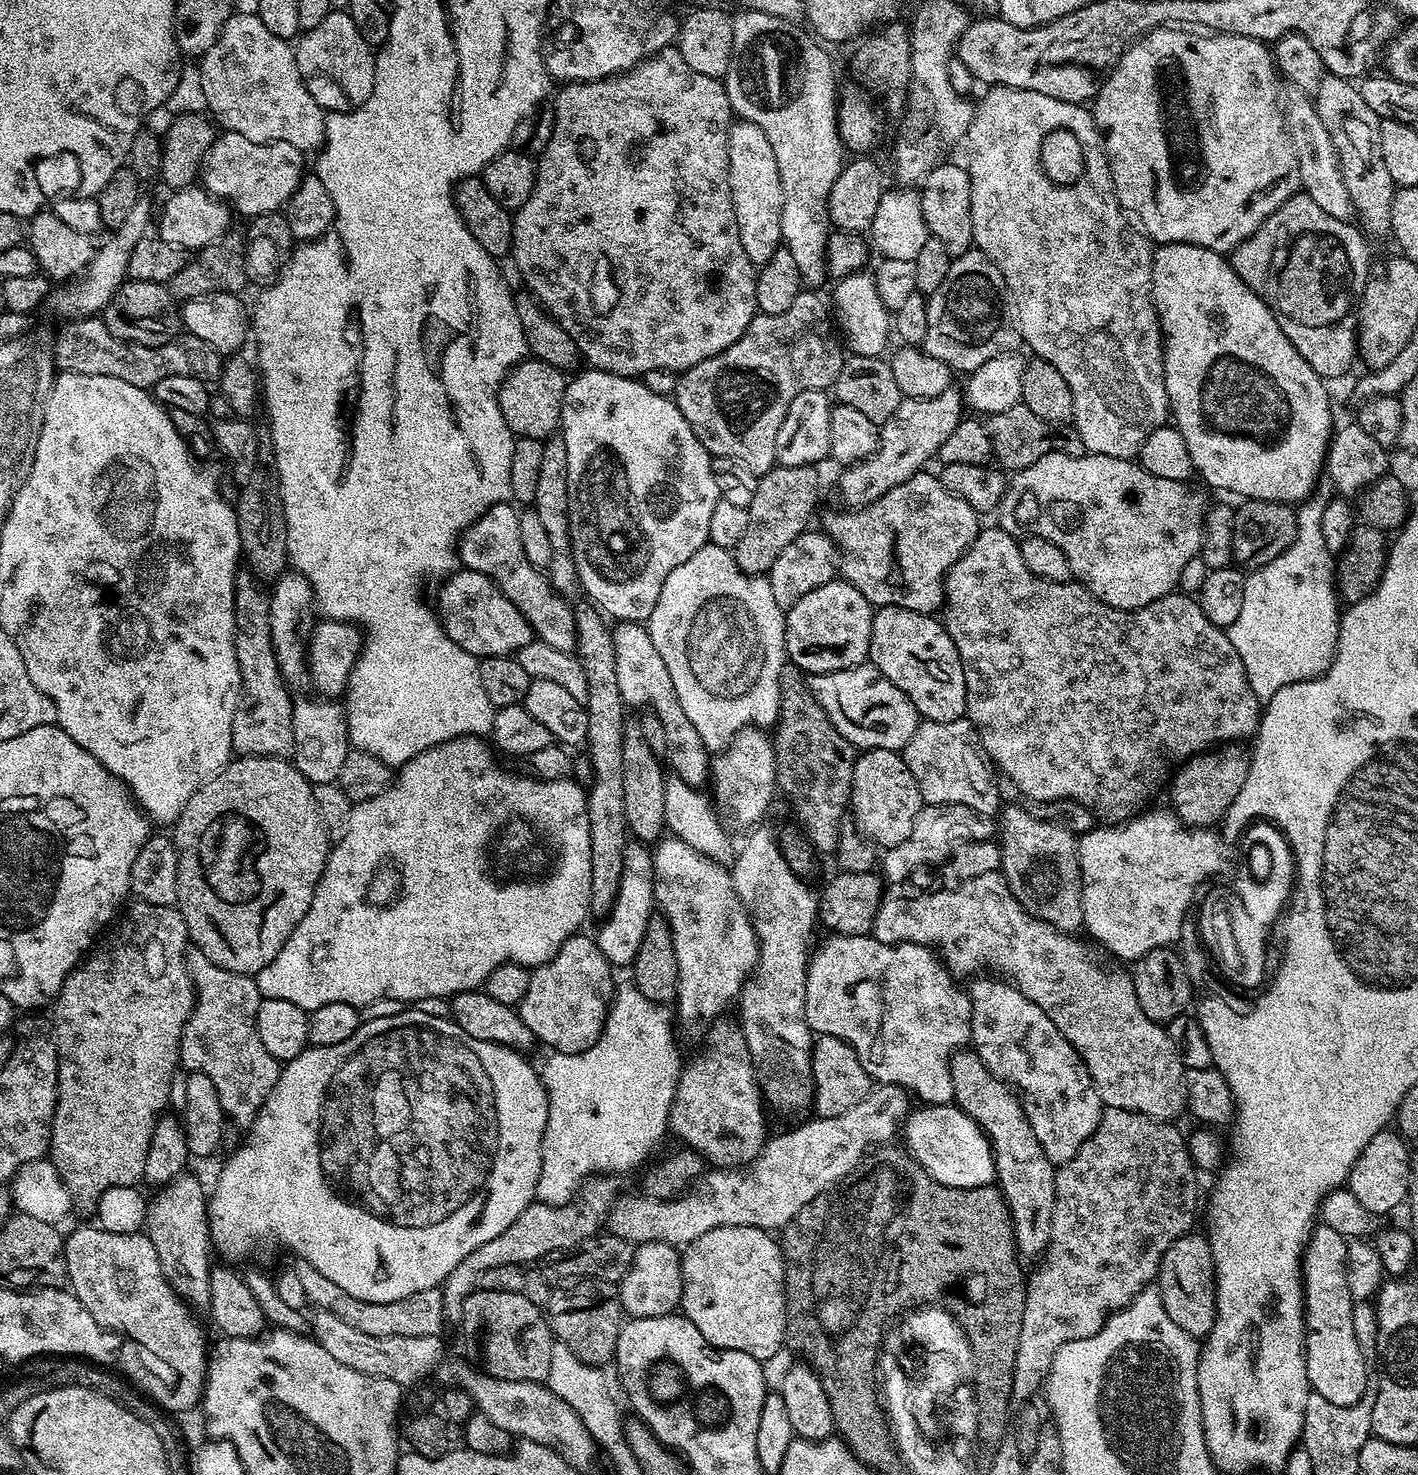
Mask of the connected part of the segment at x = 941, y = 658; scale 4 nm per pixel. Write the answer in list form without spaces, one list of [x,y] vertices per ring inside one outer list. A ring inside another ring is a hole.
[[[898,606],[877,607],[872,618],[872,641],[868,651],[871,663],[910,702],[915,706],[917,713],[925,721],[934,722],[954,722],[965,719],[968,710],[968,691],[966,690],[966,674],[962,666],[962,658],[958,654],[956,644],[950,638],[947,627],[943,623],[936,621],[935,615],[927,612],[915,612],[906,610]]]

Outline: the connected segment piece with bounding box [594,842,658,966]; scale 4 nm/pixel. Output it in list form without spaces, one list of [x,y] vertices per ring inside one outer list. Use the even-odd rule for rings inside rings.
[[[630,842],[626,846],[622,860],[622,882],[619,886],[618,898],[612,911],[608,913],[600,933],[595,933],[596,945],[602,950],[608,963],[613,966],[630,966],[636,960],[638,948],[642,946],[642,938],[646,938],[646,926],[650,926],[650,918],[657,911],[656,875],[654,874],[653,849],[644,842]]]

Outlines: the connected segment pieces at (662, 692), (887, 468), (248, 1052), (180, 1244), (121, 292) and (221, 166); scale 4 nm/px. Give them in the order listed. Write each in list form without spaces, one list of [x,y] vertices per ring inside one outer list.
[[[620,622],[612,628],[612,637],[616,646],[616,669],[618,670],[618,688],[625,705],[645,704],[653,708],[654,716],[662,720],[669,738],[670,759],[675,775],[693,786],[704,786],[710,780],[710,753],[698,730],[686,718],[686,710],[678,702],[674,694],[674,682],[670,682],[670,670],[666,670],[666,662],[662,662],[662,654],[658,654],[658,646],[650,638],[647,627],[640,622]]]
[[[959,387],[947,388],[934,398],[904,399],[898,410],[880,428],[880,445],[868,459],[849,464],[840,476],[840,496],[849,509],[865,508],[873,504],[882,494],[902,486],[914,474],[925,471],[931,456],[939,453],[941,446],[954,434],[954,430],[965,419],[966,403]]]
[[[189,947],[186,959],[192,984],[196,987],[196,1007],[192,1009],[184,1027],[180,1043],[180,1063],[188,1072],[206,1074],[206,1078],[210,1078],[210,1082],[214,1082],[218,1090],[218,1102],[222,1102],[225,1117],[231,1123],[233,1120],[238,1127],[247,1129],[260,1113],[270,1090],[274,1090],[282,1067],[281,1061],[274,1059],[266,1046],[262,1046],[262,1038],[258,1038],[256,1015],[262,999],[260,991],[253,977],[222,970],[214,962],[210,962],[210,958],[206,958],[200,948]]]
[[[189,1174],[175,1176],[163,1185],[156,1197],[151,1197],[146,1208],[146,1234],[158,1254],[160,1269],[168,1284],[189,1305],[207,1305],[208,1302],[208,1196],[206,1188]]]
[[[129,279],[114,294],[114,298],[102,313],[104,325],[123,340],[157,348],[175,340],[182,332],[182,308],[171,287]]]
[[[225,131],[217,135],[216,145],[208,153],[208,159],[202,169],[202,184],[209,196],[227,202],[237,213],[240,211],[242,215],[248,216],[247,218],[264,216],[268,212],[280,212],[295,196],[306,172],[304,160],[305,153],[286,142],[259,144],[250,142],[250,138],[242,138],[242,134],[237,132]]]

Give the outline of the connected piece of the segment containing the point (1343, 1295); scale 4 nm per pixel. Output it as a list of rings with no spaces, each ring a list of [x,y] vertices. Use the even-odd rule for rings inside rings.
[[[1317,1223],[1312,1236],[1304,1246],[1302,1261],[1304,1278],[1304,1361],[1306,1378],[1311,1391],[1316,1392],[1326,1402],[1339,1408],[1352,1408],[1365,1399],[1364,1391],[1369,1391],[1368,1364],[1364,1361],[1364,1348],[1356,1337],[1356,1324],[1352,1321],[1354,1301],[1348,1289],[1348,1240],[1345,1236],[1332,1230],[1330,1226]]]

